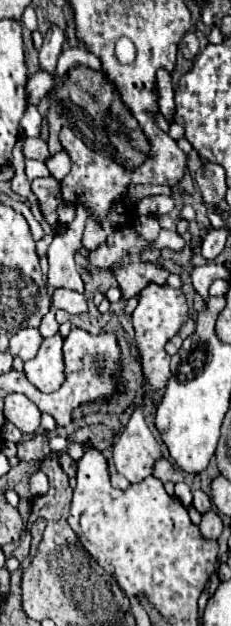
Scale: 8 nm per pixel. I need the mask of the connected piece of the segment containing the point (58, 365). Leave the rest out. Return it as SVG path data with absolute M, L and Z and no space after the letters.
M59 335L47 337L41 343L33 361L25 363L25 377L43 393L53 393L63 383L63 339Z

